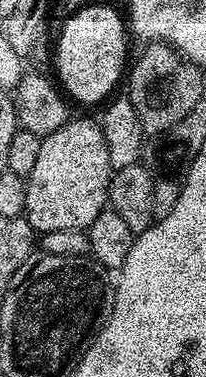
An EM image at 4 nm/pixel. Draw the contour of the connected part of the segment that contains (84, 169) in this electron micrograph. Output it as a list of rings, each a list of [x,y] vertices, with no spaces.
[[[69,117],[68,122],[58,128],[58,132],[50,132],[40,139],[38,161],[34,163],[34,172],[30,172],[26,179],[28,187],[23,217],[40,234],[58,232],[61,228],[87,231],[88,226],[94,224],[96,217],[108,206],[108,186],[112,183],[113,173],[110,152],[106,152],[106,140],[102,136],[99,121]]]

